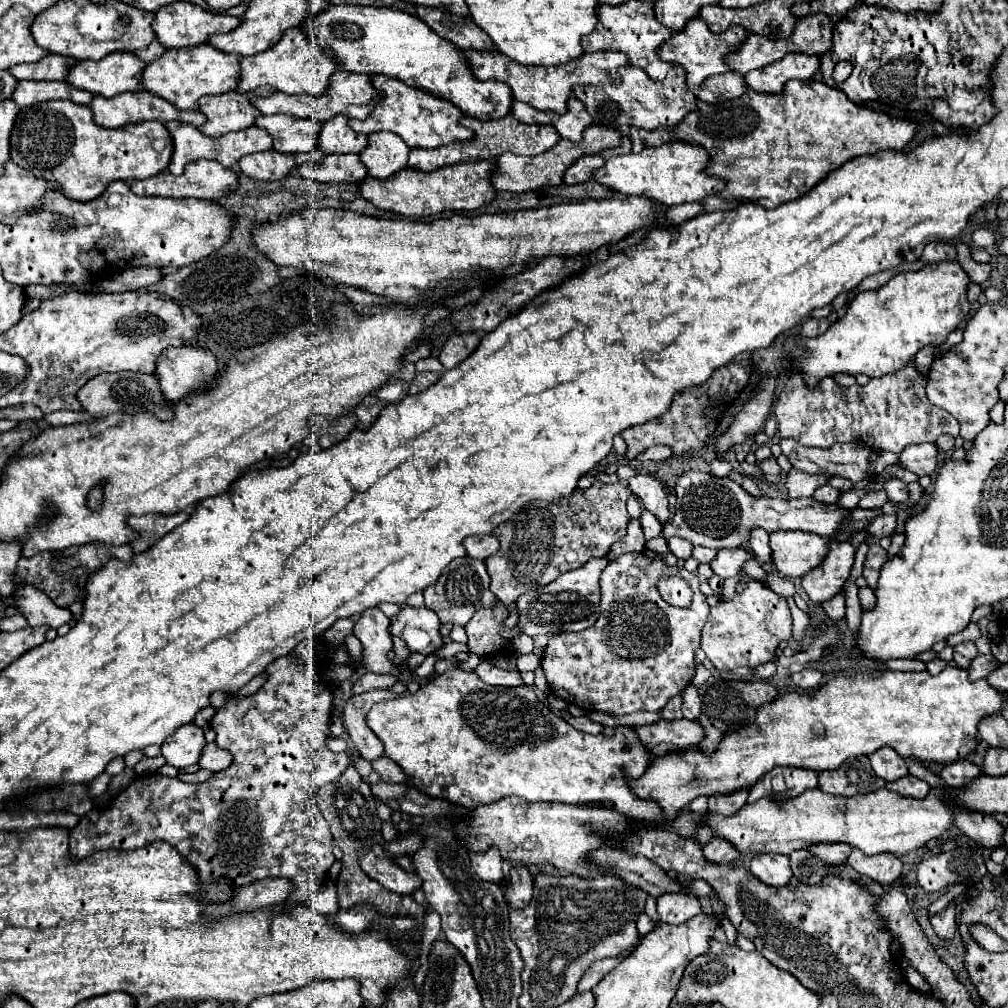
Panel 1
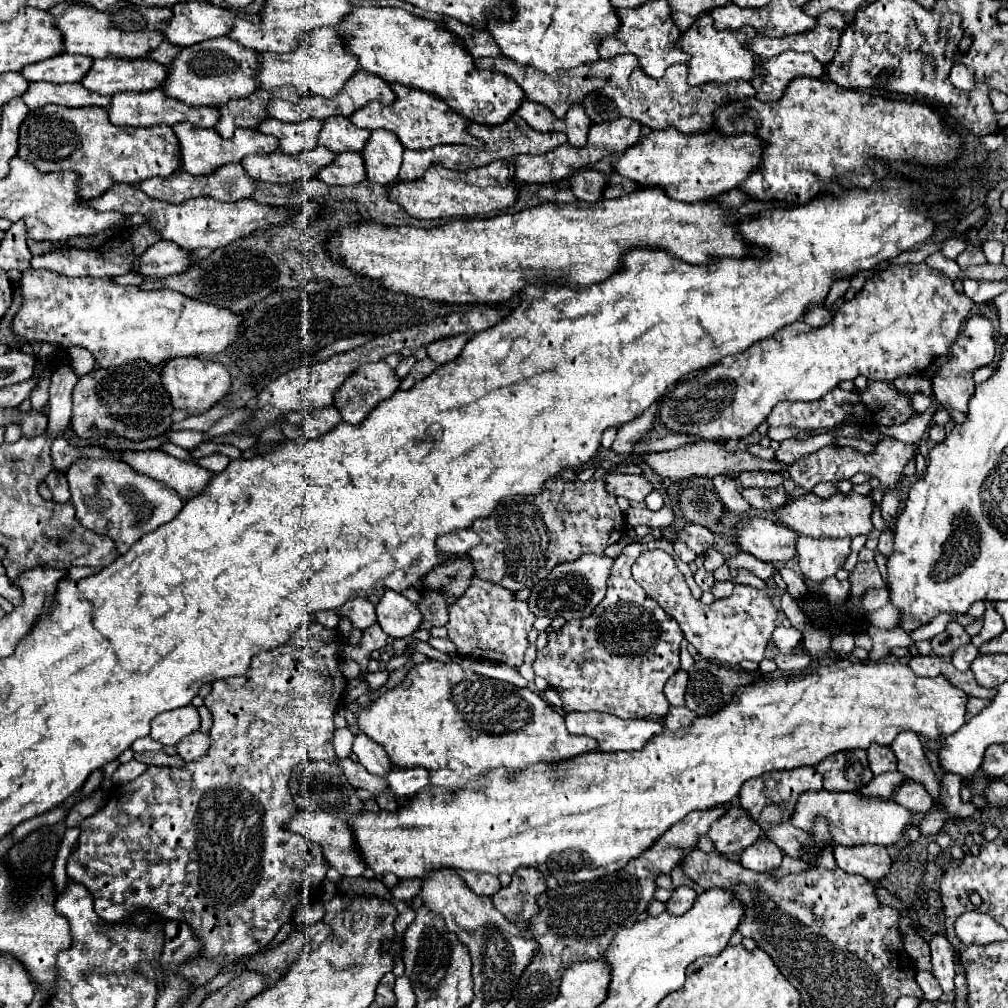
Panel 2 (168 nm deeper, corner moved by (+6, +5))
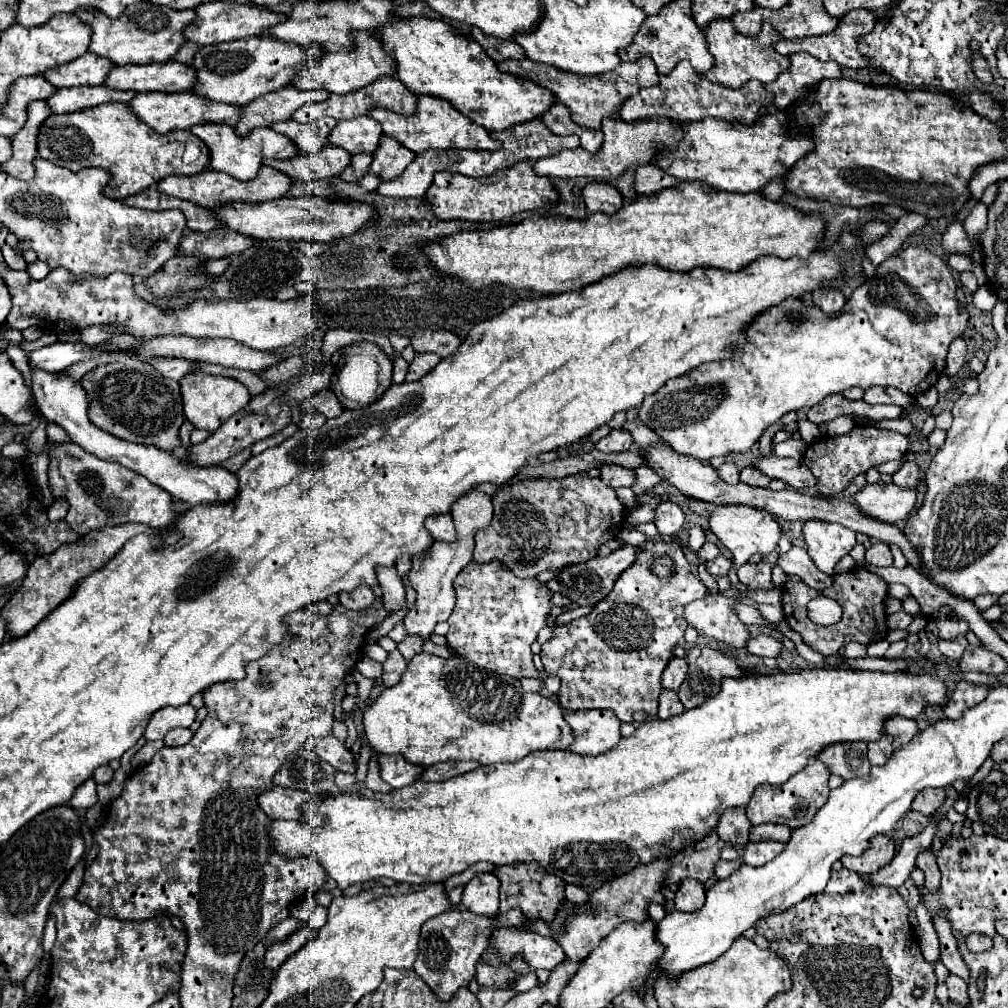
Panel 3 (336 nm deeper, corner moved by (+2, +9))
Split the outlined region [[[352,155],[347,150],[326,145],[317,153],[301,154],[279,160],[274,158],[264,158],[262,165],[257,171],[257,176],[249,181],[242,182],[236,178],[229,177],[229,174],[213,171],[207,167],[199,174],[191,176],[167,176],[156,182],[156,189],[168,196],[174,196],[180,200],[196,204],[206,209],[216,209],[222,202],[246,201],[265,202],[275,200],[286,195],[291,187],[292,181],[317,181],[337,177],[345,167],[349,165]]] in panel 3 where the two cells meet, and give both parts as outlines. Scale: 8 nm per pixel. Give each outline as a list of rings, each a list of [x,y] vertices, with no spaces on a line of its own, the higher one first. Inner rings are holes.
[[[326,145],[317,153],[301,154],[279,160],[274,158],[264,158],[262,165],[269,165],[275,170],[279,170],[292,181],[317,181],[337,177],[345,167],[349,165],[352,155],[347,150]]]
[[[261,165],[257,176],[249,181],[242,182],[236,178],[229,177],[229,174],[213,171],[207,167],[199,174],[191,176],[167,176],[156,182],[156,189],[168,196],[174,196],[180,200],[196,204],[206,209],[216,209],[222,202],[246,201],[265,202],[275,200],[286,195],[291,187],[292,180],[279,170],[271,168],[269,165]]]

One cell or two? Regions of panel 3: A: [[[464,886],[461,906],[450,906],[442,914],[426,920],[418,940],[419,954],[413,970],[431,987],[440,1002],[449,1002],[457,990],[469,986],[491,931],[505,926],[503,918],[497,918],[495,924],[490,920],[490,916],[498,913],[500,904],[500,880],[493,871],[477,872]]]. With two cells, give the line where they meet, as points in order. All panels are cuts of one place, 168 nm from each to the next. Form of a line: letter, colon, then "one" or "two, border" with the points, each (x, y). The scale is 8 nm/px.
A: two, border (461, 906), (463, 905), (475, 913), (489, 917)

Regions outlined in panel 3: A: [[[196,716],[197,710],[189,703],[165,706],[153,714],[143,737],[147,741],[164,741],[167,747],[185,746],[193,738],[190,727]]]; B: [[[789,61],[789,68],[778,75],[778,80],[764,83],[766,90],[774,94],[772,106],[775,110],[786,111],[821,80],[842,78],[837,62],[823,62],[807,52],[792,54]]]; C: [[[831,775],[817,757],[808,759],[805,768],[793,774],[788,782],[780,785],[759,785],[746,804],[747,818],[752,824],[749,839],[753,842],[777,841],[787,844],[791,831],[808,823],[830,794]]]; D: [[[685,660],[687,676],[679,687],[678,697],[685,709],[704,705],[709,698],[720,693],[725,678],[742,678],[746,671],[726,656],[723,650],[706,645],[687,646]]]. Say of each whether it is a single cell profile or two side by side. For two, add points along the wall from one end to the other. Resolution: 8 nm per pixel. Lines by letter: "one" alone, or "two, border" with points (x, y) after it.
A: two, border (189, 728), (182, 726), (173, 727), (164, 736), (164, 740)
B: one
C: two, border (752, 825), (776, 822), (785, 823), (792, 828)
D: one

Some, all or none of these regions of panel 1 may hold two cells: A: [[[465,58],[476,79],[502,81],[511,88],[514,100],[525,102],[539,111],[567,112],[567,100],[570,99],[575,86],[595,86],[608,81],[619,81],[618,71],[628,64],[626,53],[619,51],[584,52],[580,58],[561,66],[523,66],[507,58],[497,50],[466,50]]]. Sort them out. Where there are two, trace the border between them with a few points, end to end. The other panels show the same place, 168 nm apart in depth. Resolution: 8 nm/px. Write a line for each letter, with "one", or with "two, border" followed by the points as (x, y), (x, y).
A: one

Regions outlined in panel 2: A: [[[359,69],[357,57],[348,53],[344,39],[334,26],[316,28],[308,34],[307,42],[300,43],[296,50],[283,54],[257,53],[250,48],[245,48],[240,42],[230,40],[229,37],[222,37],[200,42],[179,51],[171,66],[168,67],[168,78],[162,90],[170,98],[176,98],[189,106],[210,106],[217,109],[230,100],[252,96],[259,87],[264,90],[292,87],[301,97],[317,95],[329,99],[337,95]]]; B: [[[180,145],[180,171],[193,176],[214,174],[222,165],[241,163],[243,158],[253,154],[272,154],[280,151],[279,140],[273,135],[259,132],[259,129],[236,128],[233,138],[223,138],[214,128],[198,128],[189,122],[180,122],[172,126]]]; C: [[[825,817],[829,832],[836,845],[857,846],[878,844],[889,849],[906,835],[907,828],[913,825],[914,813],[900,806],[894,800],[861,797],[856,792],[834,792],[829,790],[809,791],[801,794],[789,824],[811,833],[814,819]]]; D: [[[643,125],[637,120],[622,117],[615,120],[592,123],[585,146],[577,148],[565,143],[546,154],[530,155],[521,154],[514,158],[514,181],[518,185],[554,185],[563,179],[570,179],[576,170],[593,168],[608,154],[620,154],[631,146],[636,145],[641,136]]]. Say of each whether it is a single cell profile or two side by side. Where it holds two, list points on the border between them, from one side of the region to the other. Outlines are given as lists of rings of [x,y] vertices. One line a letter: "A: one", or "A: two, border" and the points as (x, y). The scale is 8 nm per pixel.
A: two, border (260, 53), (257, 73), (257, 83), (260, 86)
B: one
C: one
D: one

